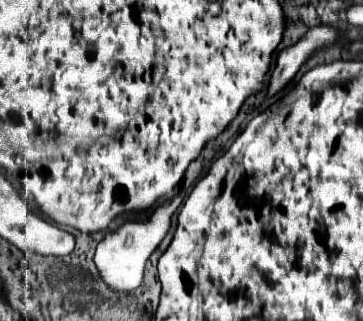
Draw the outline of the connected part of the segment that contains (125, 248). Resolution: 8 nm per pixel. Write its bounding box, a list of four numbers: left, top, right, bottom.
[94,191,186,293]

